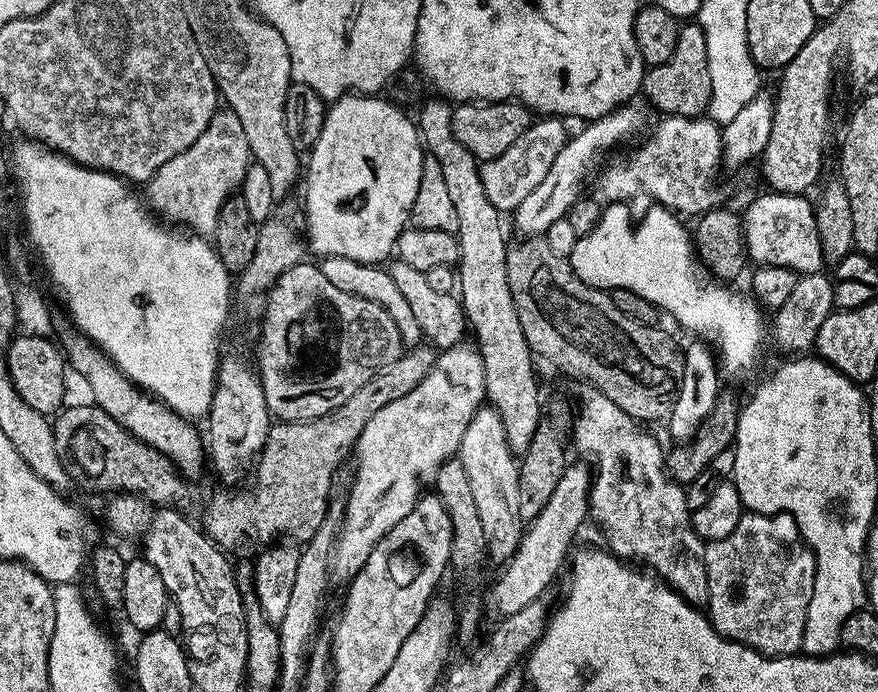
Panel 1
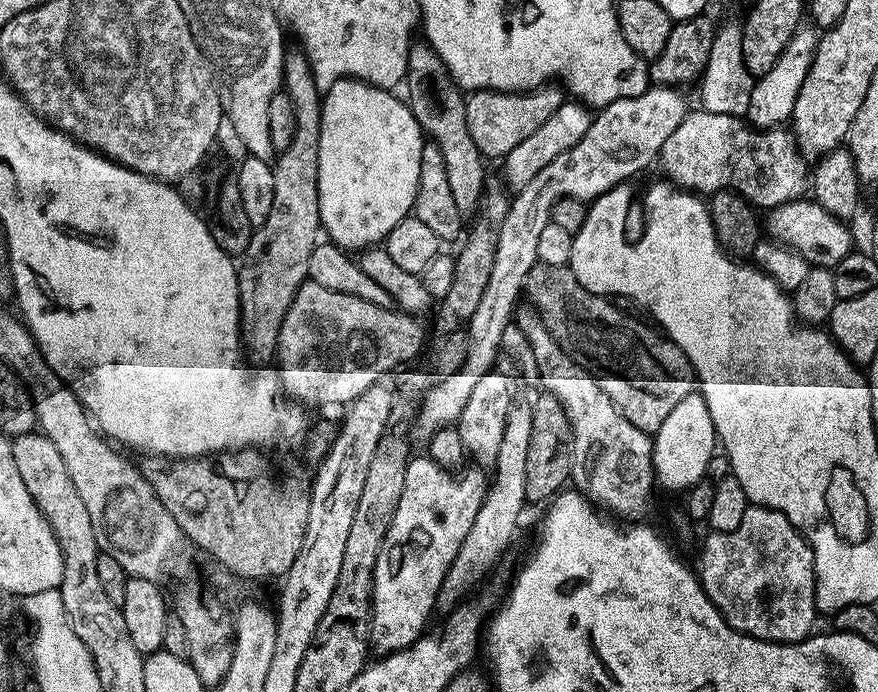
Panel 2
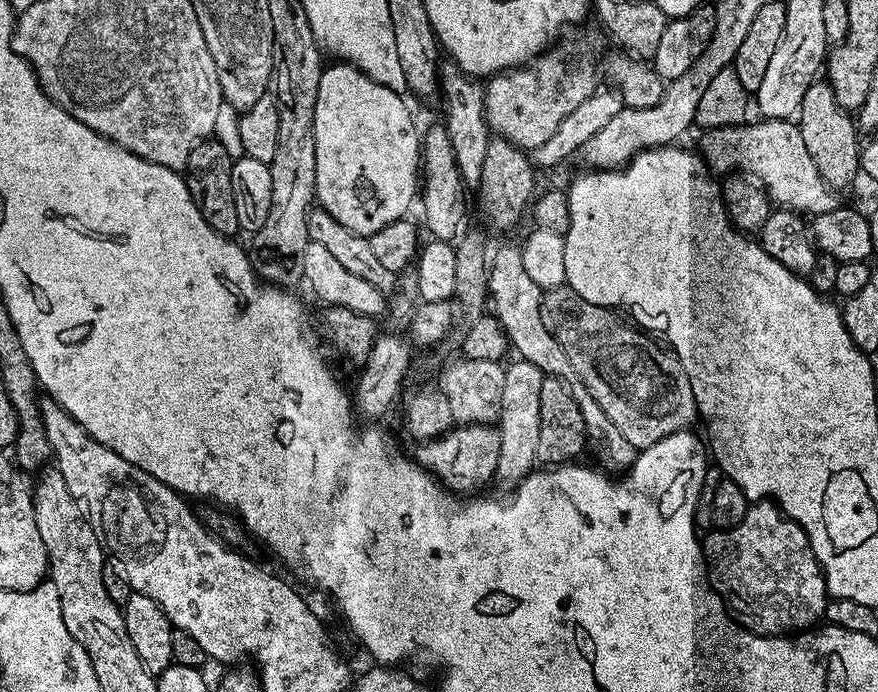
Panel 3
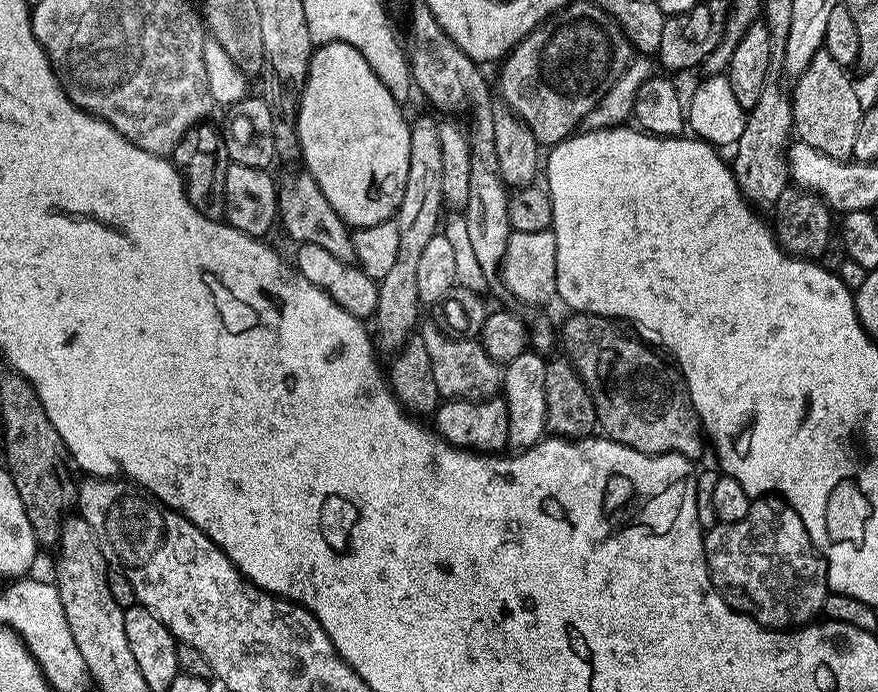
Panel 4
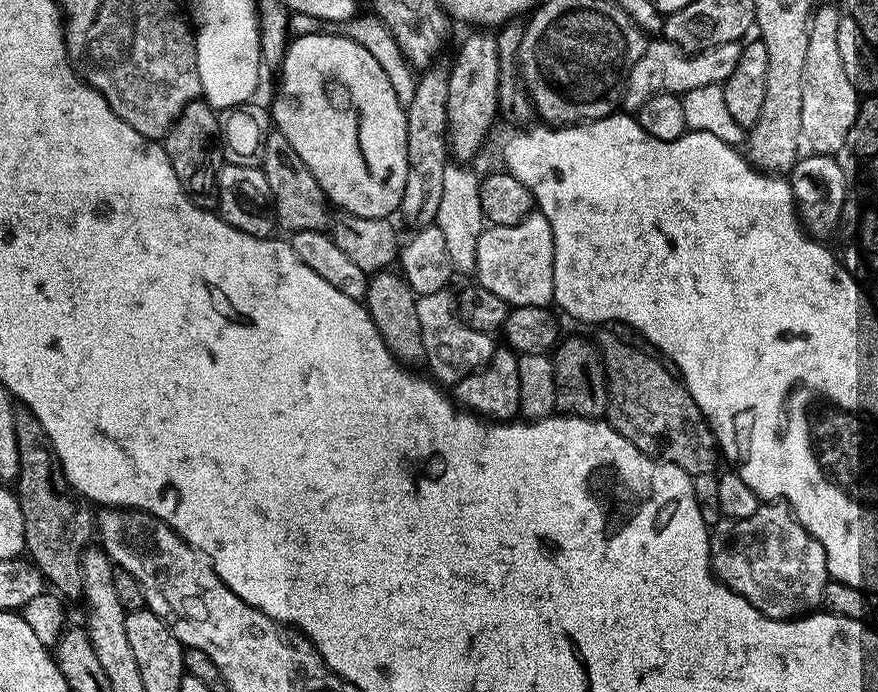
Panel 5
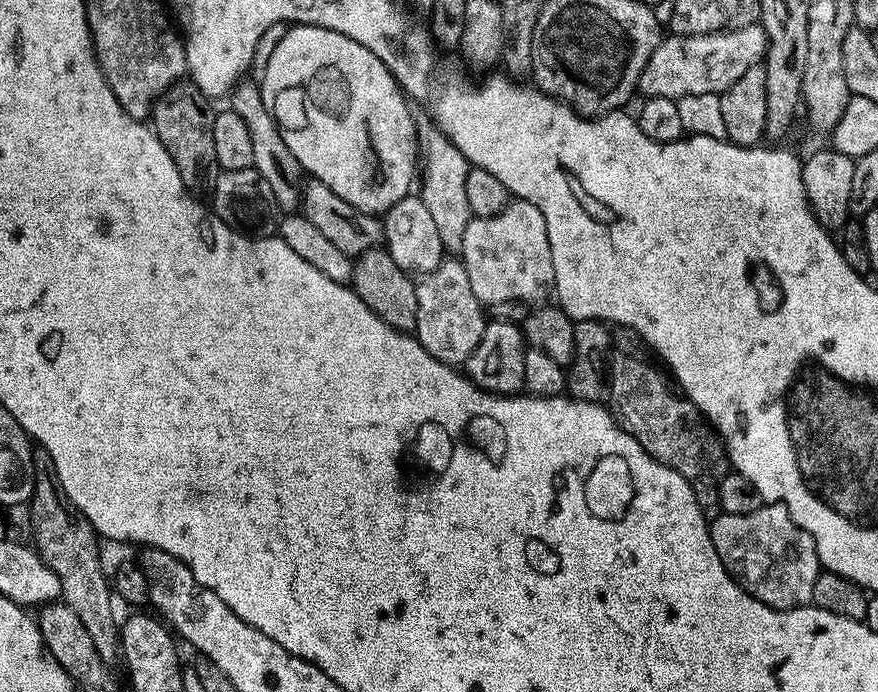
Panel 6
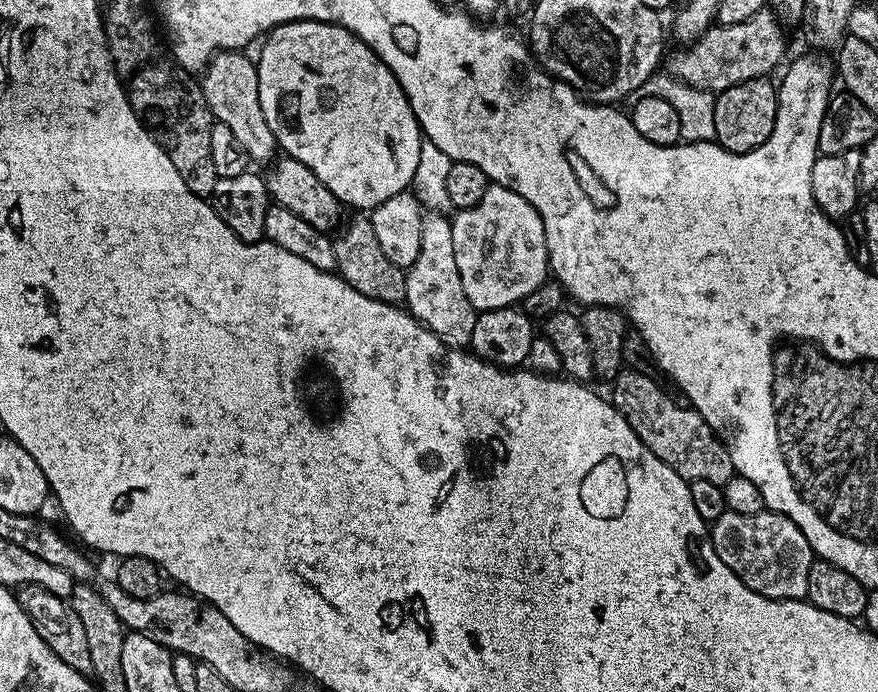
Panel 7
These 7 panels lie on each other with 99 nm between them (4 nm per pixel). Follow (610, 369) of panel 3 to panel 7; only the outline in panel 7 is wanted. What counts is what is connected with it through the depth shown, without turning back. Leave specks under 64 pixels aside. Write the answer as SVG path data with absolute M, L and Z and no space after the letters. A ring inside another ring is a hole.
M621 370L610 384L612 404L622 414L622 418L626 418L640 441L682 479L689 482L701 479L723 486L734 475L732 459L726 446L705 422L702 414L698 414L691 406L679 408L656 382L653 377L641 372Z

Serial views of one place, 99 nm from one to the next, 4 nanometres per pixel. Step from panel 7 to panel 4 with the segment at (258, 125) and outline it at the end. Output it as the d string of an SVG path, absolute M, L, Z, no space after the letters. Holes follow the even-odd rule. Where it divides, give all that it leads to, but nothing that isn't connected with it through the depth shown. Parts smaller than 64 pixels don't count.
M306 170L300 172L292 172L283 181L278 184L278 220L288 231L288 236L292 240L296 240L297 245L313 244L314 246L322 246L322 250L327 250L329 254L334 254L334 258L338 258L347 264L353 263L356 259L354 254L354 242L352 241L352 232L347 224L334 210L334 206L330 206L330 202L326 202L326 194L322 194L322 190L318 186L318 182L314 182L314 178Z

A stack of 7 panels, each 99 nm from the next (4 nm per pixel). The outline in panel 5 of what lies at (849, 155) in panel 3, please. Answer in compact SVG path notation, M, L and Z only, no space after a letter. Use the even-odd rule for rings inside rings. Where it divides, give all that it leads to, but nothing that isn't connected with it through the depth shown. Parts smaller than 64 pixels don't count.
M824 4L812 13L806 42L806 63L802 65L801 137L813 153L840 154L848 143L848 131L860 109L861 93L846 78L842 58L838 55L838 22L842 15L832 4Z

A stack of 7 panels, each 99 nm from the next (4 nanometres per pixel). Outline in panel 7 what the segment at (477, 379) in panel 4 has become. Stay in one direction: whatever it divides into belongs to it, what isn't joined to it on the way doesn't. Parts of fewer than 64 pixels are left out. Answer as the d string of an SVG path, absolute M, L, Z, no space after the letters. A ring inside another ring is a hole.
M425 211L422 218L422 246L418 258L406 269L407 311L414 319L427 326L438 338L453 346L468 346L472 343L477 311L470 306L466 290L462 290L462 278L458 274L458 262L454 258L452 222L445 213Z

